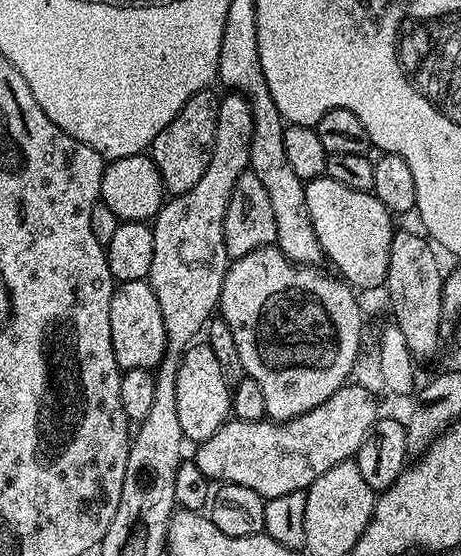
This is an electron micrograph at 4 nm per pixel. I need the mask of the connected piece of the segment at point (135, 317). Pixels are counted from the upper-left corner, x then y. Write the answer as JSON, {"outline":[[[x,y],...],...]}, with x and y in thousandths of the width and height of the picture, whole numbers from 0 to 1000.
{"outline":[[[321,502],[265,504],[245,520],[241,536],[241,622],[249,629],[254,656],[273,662],[338,664],[341,653],[358,635],[362,601],[354,594],[354,565],[345,565],[345,536],[336,536],[336,522]]]}

